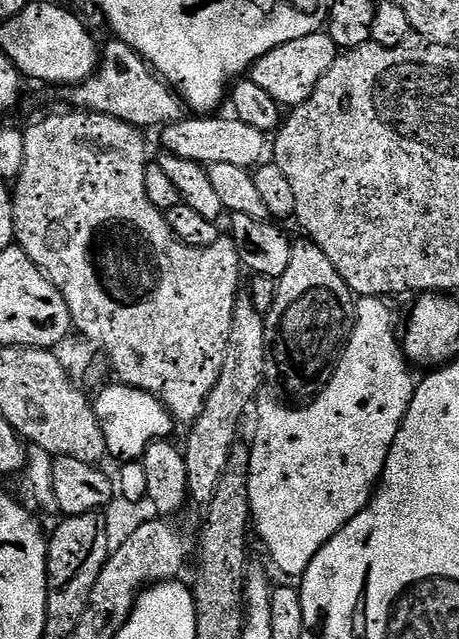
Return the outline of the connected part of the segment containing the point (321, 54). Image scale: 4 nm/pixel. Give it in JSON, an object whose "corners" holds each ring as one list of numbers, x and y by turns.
{"corners":[[319,32,312,36,300,36,300,40,292,40,288,44,280,44,280,48,272,48,264,56,260,56,248,71,249,81,260,84,272,100,276,100,279,107,293,108,304,104,314,95,316,84,332,68,337,60,340,47,330,39,329,33]]}

